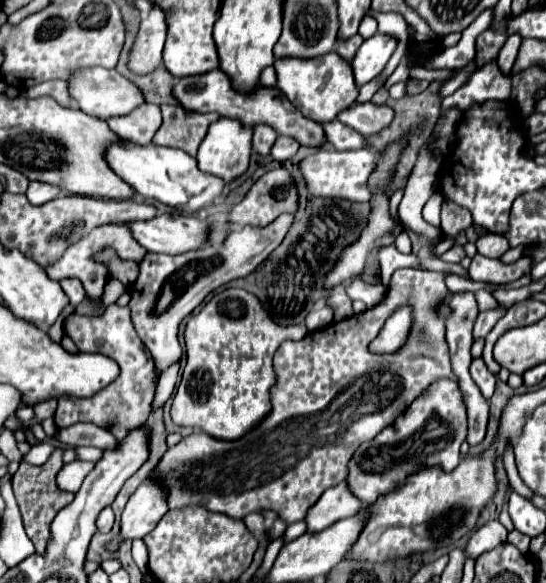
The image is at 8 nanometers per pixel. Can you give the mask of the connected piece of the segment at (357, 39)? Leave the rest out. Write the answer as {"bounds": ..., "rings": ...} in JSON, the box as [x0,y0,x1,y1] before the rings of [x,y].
{"bounds":[337,35,363,61],"rings":[[[355,35],[355,37],[349,37],[349,39],[343,39],[343,41],[339,41],[337,43],[337,53],[345,59],[345,61],[351,61],[351,57],[357,53],[357,49],[361,47],[361,43],[363,43],[363,39],[361,39],[361,35]]]}

